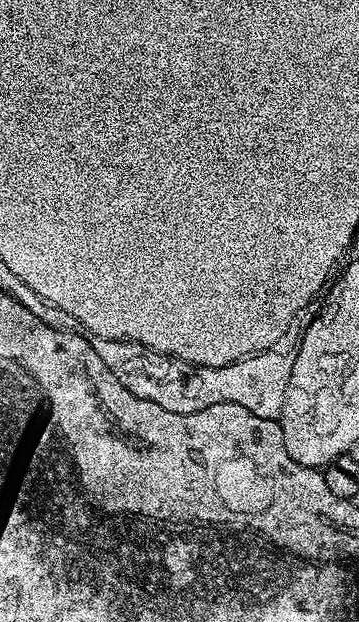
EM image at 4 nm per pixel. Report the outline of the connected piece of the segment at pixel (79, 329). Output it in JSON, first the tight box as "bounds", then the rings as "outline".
{"bounds":[40,297,313,450],"outline":[[[41,297],[40,305],[49,305],[49,309],[57,309],[57,313],[61,317],[73,317],[73,329],[67,330],[69,334],[88,344],[88,350],[97,357],[99,367],[103,367],[114,382],[130,395],[131,399],[144,401],[147,403],[147,407],[159,409],[163,415],[172,417],[191,418],[195,415],[207,415],[208,410],[218,409],[218,407],[236,407],[249,411],[249,405],[241,405],[241,401],[209,401],[209,405],[201,405],[201,409],[165,409],[165,405],[161,405],[161,401],[153,401],[153,397],[141,397],[141,393],[133,393],[133,389],[129,389],[129,385],[125,385],[125,381],[121,381],[121,373],[117,373],[117,369],[113,369],[113,365],[109,365],[109,361],[105,361],[105,357],[101,357],[101,349],[97,349],[97,345],[93,345],[93,337],[101,337],[101,341],[113,341],[113,345],[137,345],[137,349],[145,349],[145,353],[157,353],[157,357],[165,357],[165,361],[177,361],[177,365],[189,365],[189,369],[233,369],[233,365],[245,365],[245,361],[257,361],[257,357],[289,357],[289,377],[285,377],[285,397],[281,397],[281,409],[277,409],[277,413],[273,413],[273,417],[263,418],[272,423],[280,432],[283,442],[281,449],[289,450],[289,441],[285,441],[285,408],[289,406],[289,392],[293,389],[293,373],[297,369],[297,357],[301,357],[301,349],[306,349],[307,343],[311,339],[313,325],[285,325],[281,337],[269,341],[269,345],[261,345],[261,349],[253,349],[241,357],[233,357],[233,361],[225,361],[225,365],[205,365],[205,361],[189,361],[189,357],[181,357],[181,353],[165,353],[165,349],[157,349],[157,345],[149,345],[149,341],[137,341],[137,337],[105,337],[105,333],[97,333],[97,329],[89,329],[89,325],[85,325],[85,321],[81,321],[81,317],[77,317],[77,313],[69,313],[69,309],[65,309],[65,305],[57,305],[57,301],[53,301],[50,297]]]}

